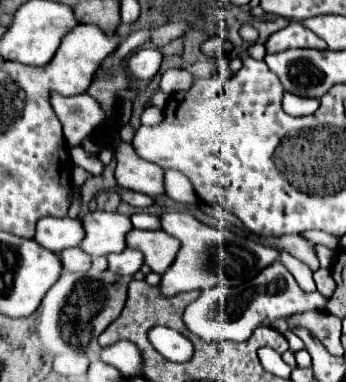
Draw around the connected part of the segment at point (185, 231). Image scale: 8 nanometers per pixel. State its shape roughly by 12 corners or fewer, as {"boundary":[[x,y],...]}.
{"boundary":[[165,213],[181,241],[161,293],[241,285],[279,251],[189,213]]}

